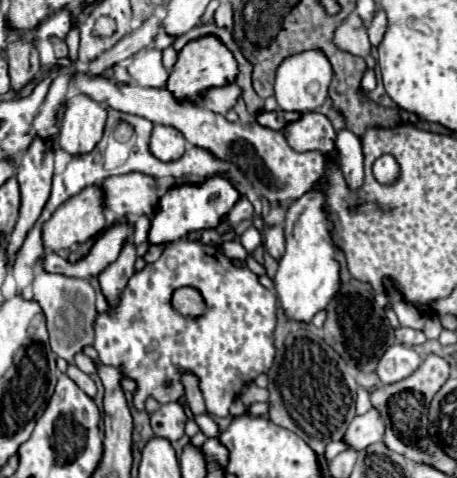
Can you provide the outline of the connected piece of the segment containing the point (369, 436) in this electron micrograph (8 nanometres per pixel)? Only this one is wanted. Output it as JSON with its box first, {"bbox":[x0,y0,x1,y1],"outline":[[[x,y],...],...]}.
{"bbox":[344,408,384,450],"outline":[[[370,408],[366,414],[356,416],[344,434],[346,444],[356,450],[364,450],[374,442],[380,442],[382,438],[384,438],[384,420],[380,412],[376,412],[376,408]]]}

